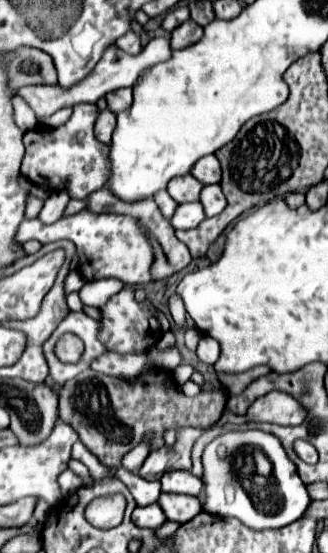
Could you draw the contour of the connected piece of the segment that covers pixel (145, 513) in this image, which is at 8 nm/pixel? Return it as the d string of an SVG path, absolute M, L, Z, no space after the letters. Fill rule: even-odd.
M151 503L147 507L135 507L133 511L133 523L139 527L161 527L165 521L167 517L157 503Z

